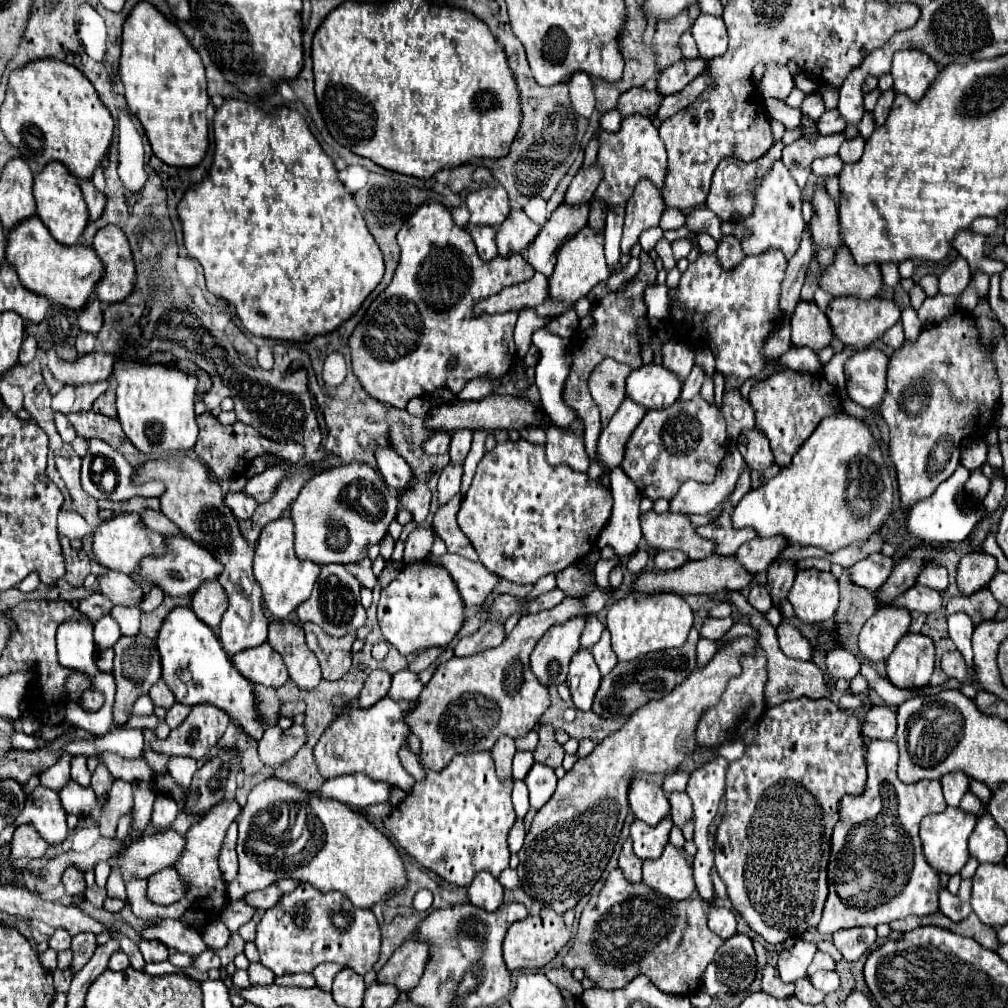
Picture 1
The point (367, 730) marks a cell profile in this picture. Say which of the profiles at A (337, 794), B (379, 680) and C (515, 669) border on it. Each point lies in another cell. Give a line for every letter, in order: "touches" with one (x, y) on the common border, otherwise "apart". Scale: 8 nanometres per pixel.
A: touches (363, 774)
B: touches (371, 705)
C: touches (404, 714)

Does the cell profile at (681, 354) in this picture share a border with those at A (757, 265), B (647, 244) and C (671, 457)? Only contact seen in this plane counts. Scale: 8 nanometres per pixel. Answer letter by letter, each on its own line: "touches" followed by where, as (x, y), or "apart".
A: touches (683, 342)
B: apart
C: apart

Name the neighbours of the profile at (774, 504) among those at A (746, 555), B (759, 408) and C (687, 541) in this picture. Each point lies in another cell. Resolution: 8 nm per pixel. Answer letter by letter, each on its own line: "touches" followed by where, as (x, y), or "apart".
A: touches (770, 537)
B: touches (809, 437)
C: apart

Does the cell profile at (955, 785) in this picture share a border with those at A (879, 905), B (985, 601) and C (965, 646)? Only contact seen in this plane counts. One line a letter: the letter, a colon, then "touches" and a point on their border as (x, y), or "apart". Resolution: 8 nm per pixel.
A: touches (943, 793)
B: apart
C: apart

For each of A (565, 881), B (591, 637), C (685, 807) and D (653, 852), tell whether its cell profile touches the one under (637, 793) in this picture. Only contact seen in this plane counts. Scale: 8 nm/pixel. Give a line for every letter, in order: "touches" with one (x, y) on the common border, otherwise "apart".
A: touches (628, 791)
B: apart
C: touches (670, 805)
D: touches (649, 824)

